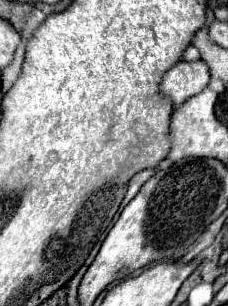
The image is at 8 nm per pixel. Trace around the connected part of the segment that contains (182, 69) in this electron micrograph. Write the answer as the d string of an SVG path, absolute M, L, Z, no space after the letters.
M179 62L165 72L159 90L171 100L173 108L179 108L191 96L203 92L209 84L209 70L205 62Z

